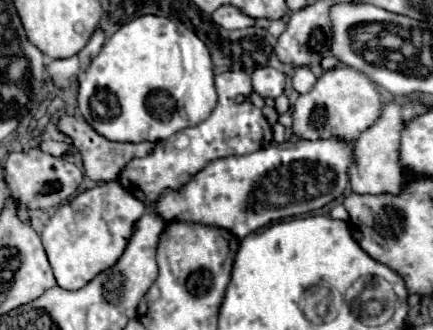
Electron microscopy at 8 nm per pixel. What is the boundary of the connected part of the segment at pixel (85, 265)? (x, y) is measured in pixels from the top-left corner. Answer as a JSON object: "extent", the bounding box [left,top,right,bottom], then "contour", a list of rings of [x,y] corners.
{"extent":[41,181,145,291],"contour":[[[107,181],[87,189],[61,205],[41,233],[57,285],[75,291],[85,287],[101,271],[113,267],[123,255],[143,213],[145,205],[139,199],[133,199],[133,195],[129,195],[129,191],[125,191],[117,181]]]}

